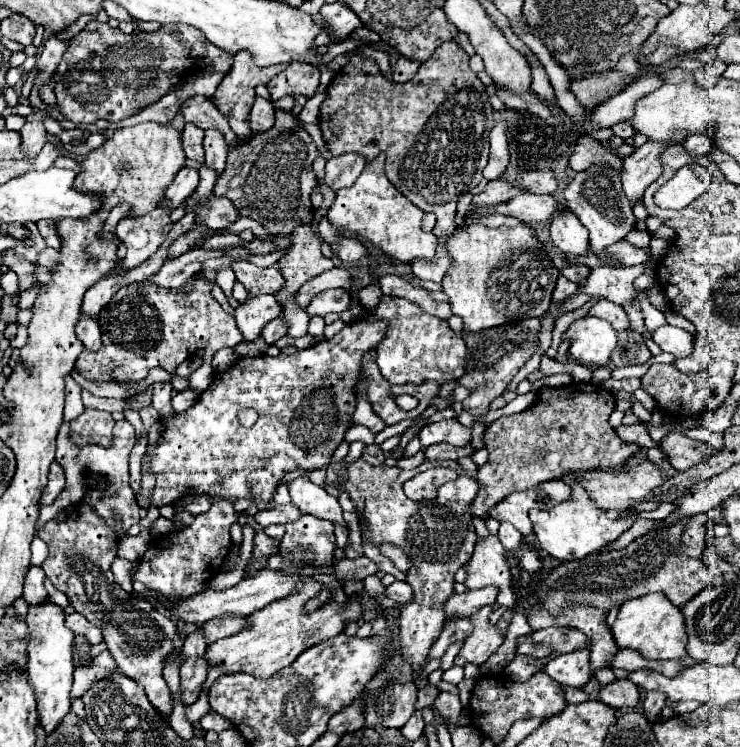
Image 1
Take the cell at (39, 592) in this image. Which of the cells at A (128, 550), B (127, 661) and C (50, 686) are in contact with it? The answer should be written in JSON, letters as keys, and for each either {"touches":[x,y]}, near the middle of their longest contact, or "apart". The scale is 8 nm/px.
{"A":"apart","B":{"touches":[44,572]},"C":{"touches":[39,604]}}

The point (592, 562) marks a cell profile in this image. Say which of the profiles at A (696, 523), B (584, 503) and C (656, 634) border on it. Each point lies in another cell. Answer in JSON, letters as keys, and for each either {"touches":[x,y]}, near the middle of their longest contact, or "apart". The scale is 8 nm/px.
{"A":{"touches":[680,542]},"B":{"touches":[581,557]},"C":{"touches":[648,593]}}

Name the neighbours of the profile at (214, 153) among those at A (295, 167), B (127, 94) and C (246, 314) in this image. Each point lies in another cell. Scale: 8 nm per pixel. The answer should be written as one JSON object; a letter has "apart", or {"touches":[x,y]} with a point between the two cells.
{"A":{"touches":[226,160]},"B":"apart","C":"apart"}

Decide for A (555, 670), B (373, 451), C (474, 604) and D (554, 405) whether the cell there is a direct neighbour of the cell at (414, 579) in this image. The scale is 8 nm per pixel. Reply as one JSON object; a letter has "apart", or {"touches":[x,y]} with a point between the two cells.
{"A":"apart","B":{"touches":[370,463]},"C":{"touches":[443,604]},"D":{"touches":[475,497]}}

